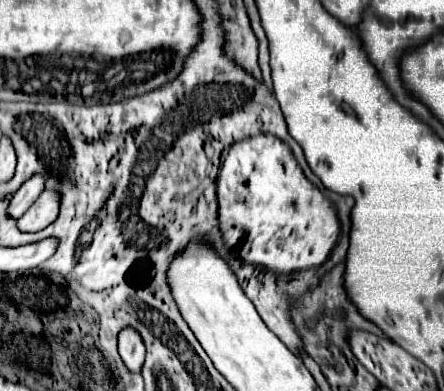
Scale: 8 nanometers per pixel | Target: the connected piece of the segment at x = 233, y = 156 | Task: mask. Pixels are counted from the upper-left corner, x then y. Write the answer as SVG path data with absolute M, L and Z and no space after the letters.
M274 134L248 136L228 148L216 178L216 200L230 256L278 276L324 264L338 244L340 222L332 202L304 176L288 144Z

